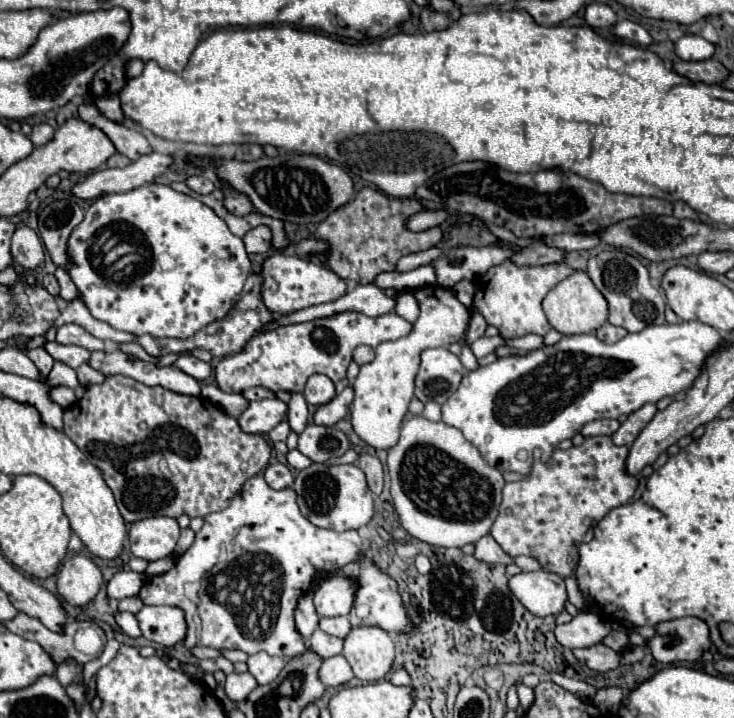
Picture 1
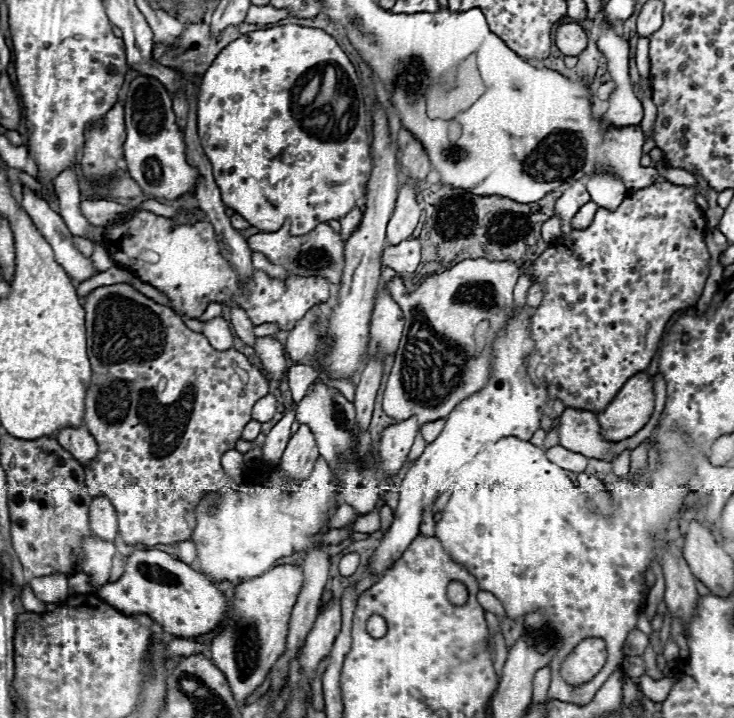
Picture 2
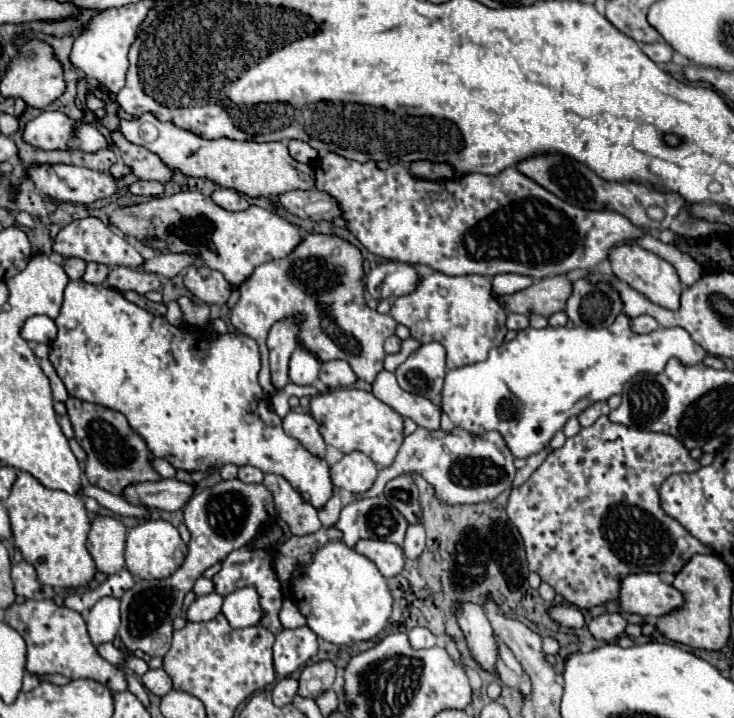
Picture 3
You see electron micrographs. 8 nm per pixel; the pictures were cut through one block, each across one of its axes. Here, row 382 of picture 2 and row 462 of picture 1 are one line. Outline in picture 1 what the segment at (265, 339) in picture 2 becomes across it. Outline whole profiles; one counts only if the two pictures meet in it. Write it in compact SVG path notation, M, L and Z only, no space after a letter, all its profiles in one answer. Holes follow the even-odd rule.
M276 462L276 464L270 464L266 470L264 470L264 480L270 484L270 488L274 490L284 490L284 488L290 488L294 478L292 478L292 472L288 466Z

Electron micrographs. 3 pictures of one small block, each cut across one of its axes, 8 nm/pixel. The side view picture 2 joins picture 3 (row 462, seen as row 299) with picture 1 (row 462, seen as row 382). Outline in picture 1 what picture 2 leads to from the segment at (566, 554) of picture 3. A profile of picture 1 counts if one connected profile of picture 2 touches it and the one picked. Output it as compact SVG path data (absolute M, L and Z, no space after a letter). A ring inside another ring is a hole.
M592 436L586 438L578 448L556 450L548 462L534 462L530 478L522 482L508 482L502 490L502 504L498 518L492 524L490 534L502 546L506 554L514 556L534 556L540 560L542 568L558 576L574 576L574 564L578 562L576 542L584 540L584 534L590 526L596 526L612 508L626 504L638 486L638 478L626 472L626 446L616 446L610 436Z

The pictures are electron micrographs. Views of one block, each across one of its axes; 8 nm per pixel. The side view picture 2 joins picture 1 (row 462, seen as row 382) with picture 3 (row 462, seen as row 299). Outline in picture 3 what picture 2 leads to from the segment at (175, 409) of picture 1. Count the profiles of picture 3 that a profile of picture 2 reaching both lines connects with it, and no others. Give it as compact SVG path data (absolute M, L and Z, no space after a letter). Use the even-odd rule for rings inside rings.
M68 398L66 408L68 408L68 418L72 422L72 428L74 428L74 438L88 454L84 462L84 472L92 486L104 488L112 494L120 494L122 488L128 484L160 480L160 476L152 468L152 452L148 450L142 436L138 436L128 426L126 418L120 412L100 406L100 404L84 402L78 398Z

